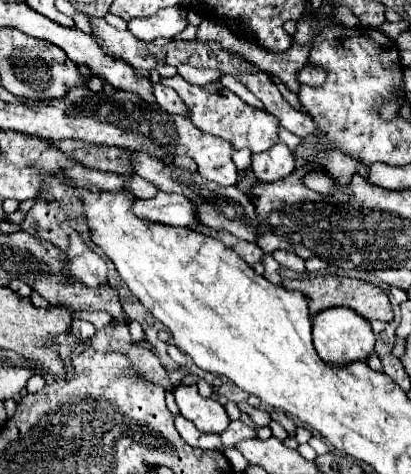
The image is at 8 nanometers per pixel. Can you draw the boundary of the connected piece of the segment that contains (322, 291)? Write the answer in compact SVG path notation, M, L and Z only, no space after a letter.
M314 275L314 277L306 277L304 281L300 281L300 285L296 281L292 283L296 285L298 291L306 295L308 305L310 305L310 315L316 315L318 311L324 311L328 307L348 307L368 321L370 319L392 321L392 307L390 307L386 293L380 287L374 287L370 283L350 279L350 277L338 277L338 275Z

